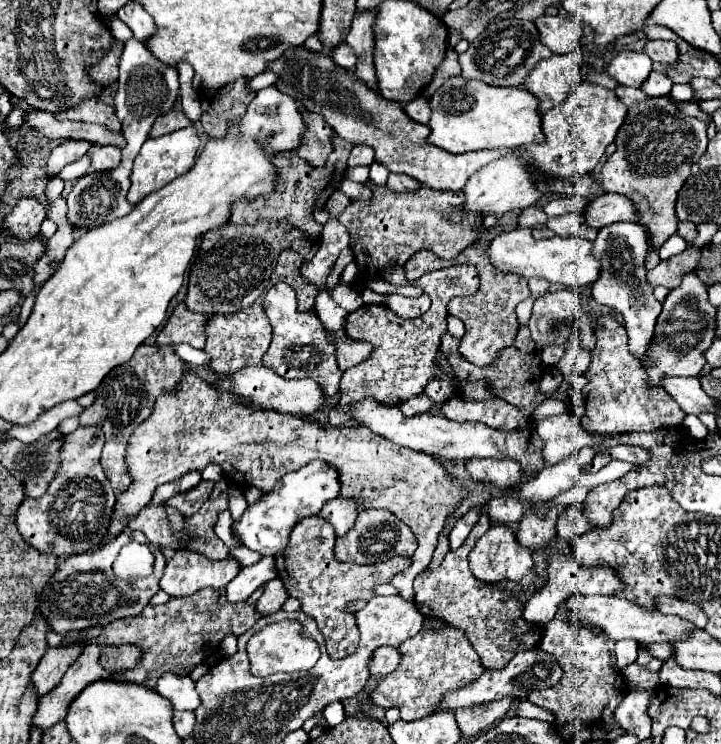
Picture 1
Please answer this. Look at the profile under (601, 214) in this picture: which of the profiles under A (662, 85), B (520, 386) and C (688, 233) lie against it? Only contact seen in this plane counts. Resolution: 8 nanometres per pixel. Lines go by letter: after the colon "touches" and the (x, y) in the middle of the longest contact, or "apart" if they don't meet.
A: apart
B: apart
C: apart

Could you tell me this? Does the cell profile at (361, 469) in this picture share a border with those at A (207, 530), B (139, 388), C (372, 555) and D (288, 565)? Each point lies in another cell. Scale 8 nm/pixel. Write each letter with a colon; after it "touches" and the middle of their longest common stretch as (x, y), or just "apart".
A: touches (231, 479)
B: touches (139, 424)
C: touches (399, 520)
D: touches (401, 571)

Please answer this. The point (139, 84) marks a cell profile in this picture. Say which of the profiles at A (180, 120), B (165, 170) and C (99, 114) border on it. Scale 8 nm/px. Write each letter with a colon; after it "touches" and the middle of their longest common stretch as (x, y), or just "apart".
A: touches (156, 118)
B: touches (140, 148)
C: touches (117, 118)

